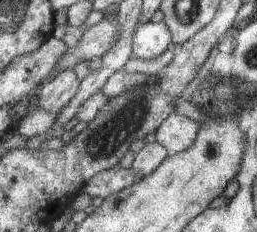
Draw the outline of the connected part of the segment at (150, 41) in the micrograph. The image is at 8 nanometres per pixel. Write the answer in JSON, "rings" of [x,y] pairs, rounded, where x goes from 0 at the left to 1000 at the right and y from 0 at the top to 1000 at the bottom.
{"rings":[[[626,91],[549,99],[518,138],[518,246],[584,259],[669,190],[661,125]]]}

